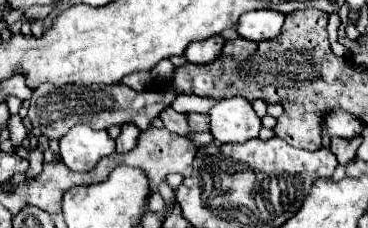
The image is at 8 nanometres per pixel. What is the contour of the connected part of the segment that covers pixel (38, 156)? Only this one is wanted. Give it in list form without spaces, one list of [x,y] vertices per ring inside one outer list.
[[[31,151],[29,163],[31,163],[31,167],[29,167],[29,171],[27,171],[27,177],[33,179],[35,173],[41,173],[41,169],[43,169],[43,153],[41,153],[41,151]]]

